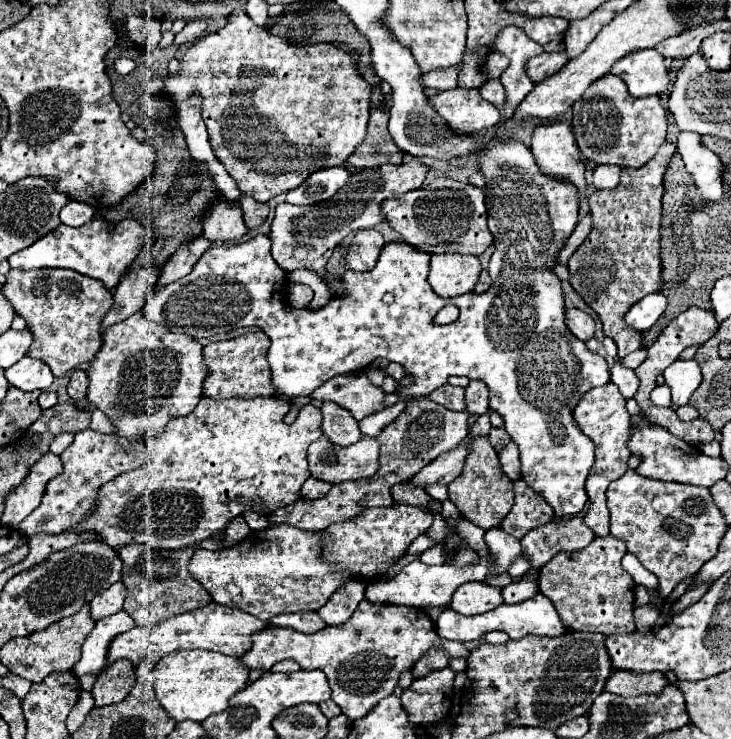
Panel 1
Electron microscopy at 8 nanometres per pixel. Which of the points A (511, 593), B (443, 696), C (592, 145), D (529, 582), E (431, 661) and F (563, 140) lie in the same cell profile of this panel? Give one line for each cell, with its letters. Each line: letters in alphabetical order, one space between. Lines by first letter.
A D
B
C
E
F

